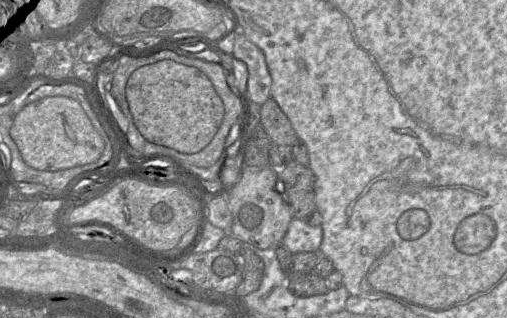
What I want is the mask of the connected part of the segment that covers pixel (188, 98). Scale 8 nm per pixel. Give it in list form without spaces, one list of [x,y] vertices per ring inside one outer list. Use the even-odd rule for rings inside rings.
[[[173,60],[136,69],[127,81],[126,99],[135,126],[147,141],[183,154],[195,154],[208,146],[224,117],[223,102],[207,76]]]

